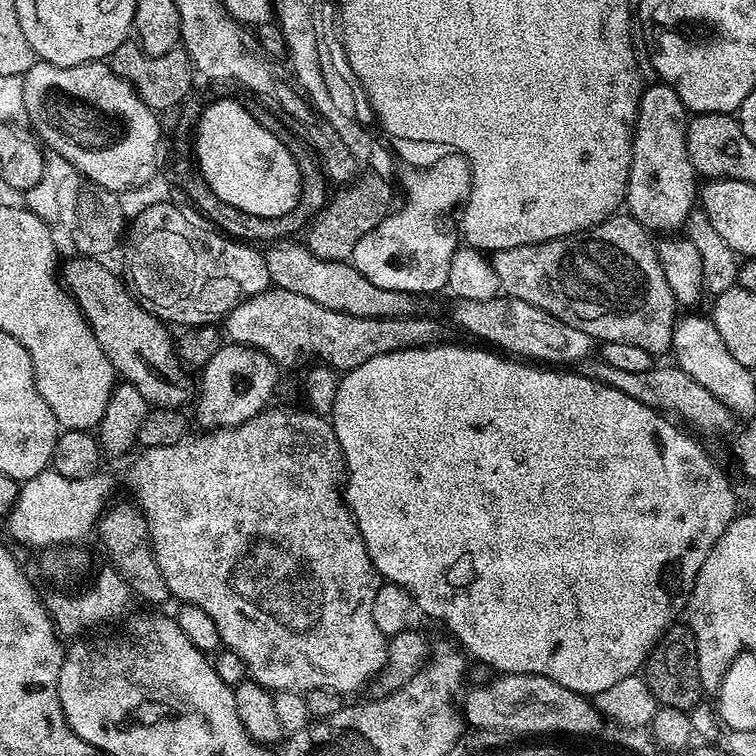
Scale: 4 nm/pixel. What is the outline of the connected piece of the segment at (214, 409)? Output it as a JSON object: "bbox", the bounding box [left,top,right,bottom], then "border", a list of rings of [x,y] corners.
{"bbox":[194,343,279,429],"border":[[[221,343],[220,349],[206,362],[199,373],[198,391],[194,396],[196,420],[201,429],[233,428],[269,407],[272,394],[279,382],[278,365],[262,350],[245,344]]]}

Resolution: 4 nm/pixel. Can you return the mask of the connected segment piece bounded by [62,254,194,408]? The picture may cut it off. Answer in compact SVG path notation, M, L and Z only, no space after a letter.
M76 254L73 260L63 261L62 283L72 295L72 301L80 307L80 312L86 318L94 338L98 338L98 346L102 346L102 354L110 358L112 367L127 383L138 386L142 398L148 400L149 405L158 408L180 408L191 401L194 396L194 384L188 381L189 373L180 362L176 354L174 336L171 336L169 325L150 314L132 295L127 283L119 275L115 276L104 264L99 264L92 254Z

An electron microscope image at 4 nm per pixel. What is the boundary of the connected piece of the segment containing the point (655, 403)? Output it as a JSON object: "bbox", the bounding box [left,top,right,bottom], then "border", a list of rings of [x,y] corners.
{"bbox":[578,358,734,433],"border":[[[589,358],[580,361],[578,371],[580,375],[590,378],[594,382],[610,386],[614,390],[622,390],[622,394],[630,394],[630,398],[642,402],[642,406],[655,408],[656,411],[665,413],[685,425],[693,424],[693,426],[688,426],[695,429],[697,433],[728,431],[731,433],[733,431],[734,413],[722,402],[718,402],[718,398],[714,398],[714,394],[710,394],[710,390],[706,390],[706,386],[694,382],[694,378],[690,378],[690,374],[686,374],[678,367],[654,366],[650,370],[642,370],[637,374],[626,370],[617,370],[615,366],[610,366],[605,360]]]}

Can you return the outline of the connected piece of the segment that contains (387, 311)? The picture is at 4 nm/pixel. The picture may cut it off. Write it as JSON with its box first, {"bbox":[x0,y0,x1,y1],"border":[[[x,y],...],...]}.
{"bbox":[264,242,421,318],"border":[[[276,242],[269,247],[272,249],[264,252],[268,279],[275,287],[294,290],[294,294],[302,294],[302,298],[318,302],[318,306],[326,306],[330,310],[358,318],[406,318],[421,311],[421,297],[417,293],[379,288],[351,262],[318,258],[303,243],[292,243],[296,242]]]}

